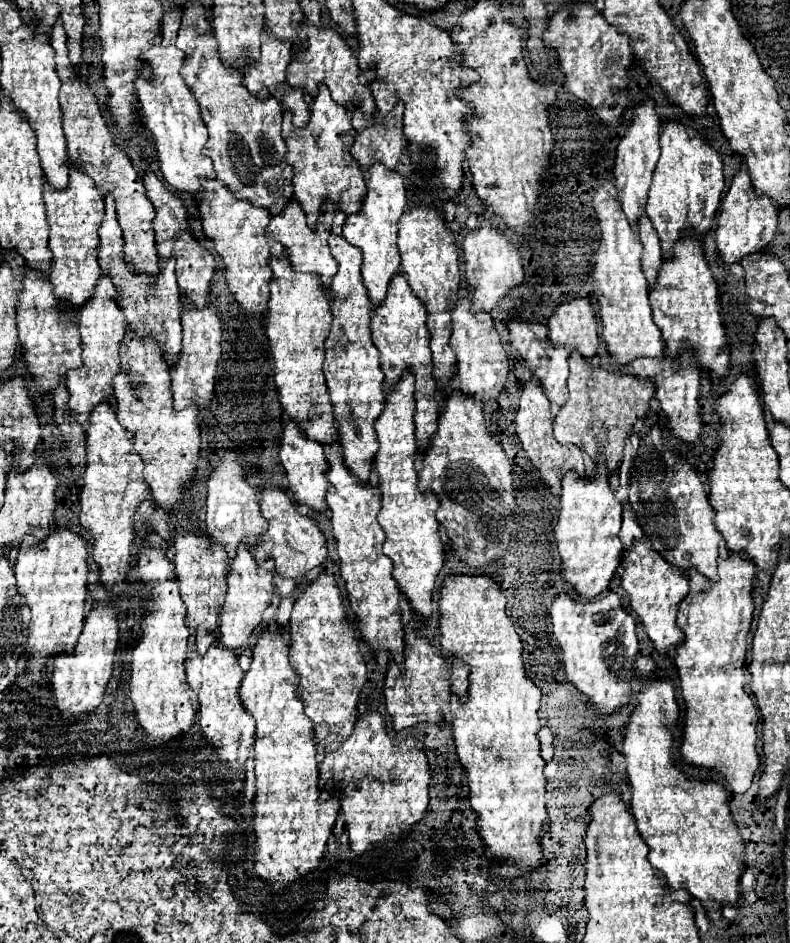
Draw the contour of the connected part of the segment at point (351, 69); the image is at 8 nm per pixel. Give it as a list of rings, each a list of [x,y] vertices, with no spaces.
[[[306,20],[302,22],[302,30],[308,34],[308,46],[294,50],[292,60],[288,64],[288,76],[286,76],[288,84],[300,86],[306,94],[314,96],[318,82],[324,82],[338,104],[344,104],[344,106],[354,104],[356,100],[354,88],[358,84],[360,68],[358,68],[354,50],[348,46],[346,38],[340,36],[336,30],[332,30],[332,26],[316,26],[316,24],[308,24]]]

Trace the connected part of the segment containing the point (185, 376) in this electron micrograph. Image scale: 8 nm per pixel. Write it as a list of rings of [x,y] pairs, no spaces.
[[[184,302],[182,332],[184,332],[184,338],[182,338],[180,360],[176,360],[176,368],[170,368],[174,408],[182,410],[190,404],[198,404],[204,412],[204,420],[208,420],[206,408],[214,392],[216,364],[220,360],[220,318],[210,304],[206,304],[204,308],[196,308],[192,302]]]

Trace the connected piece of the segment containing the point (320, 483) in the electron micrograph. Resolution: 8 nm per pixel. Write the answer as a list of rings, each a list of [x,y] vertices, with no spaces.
[[[286,420],[282,426],[282,440],[280,440],[280,462],[286,470],[288,476],[288,486],[294,494],[294,500],[298,504],[306,504],[312,510],[326,510],[326,500],[324,494],[328,490],[328,480],[326,480],[326,470],[328,470],[328,460],[324,456],[322,444],[310,440],[304,436],[302,428],[294,420]]]

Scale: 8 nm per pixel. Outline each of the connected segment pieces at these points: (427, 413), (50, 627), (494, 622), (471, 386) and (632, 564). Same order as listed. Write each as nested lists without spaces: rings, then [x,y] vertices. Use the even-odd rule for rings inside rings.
[[[396,272],[392,278],[392,284],[388,284],[388,296],[384,298],[384,304],[378,304],[372,310],[372,340],[374,346],[380,350],[380,366],[386,376],[386,390],[400,380],[404,370],[412,372],[416,378],[416,440],[420,450],[428,448],[430,436],[436,432],[438,426],[438,402],[436,402],[436,380],[432,376],[432,350],[430,350],[430,332],[426,326],[426,308],[420,302],[420,298],[412,292],[406,276],[402,272]]]
[[[56,526],[52,528],[52,532],[48,532],[48,536],[44,540],[40,540],[40,544],[36,544],[34,536],[24,536],[22,544],[20,544],[20,554],[16,560],[16,586],[18,592],[24,596],[20,604],[30,606],[32,610],[32,620],[28,624],[28,646],[26,646],[26,656],[28,656],[28,670],[32,672],[32,680],[34,684],[40,678],[40,672],[46,670],[46,658],[52,654],[60,654],[60,652],[72,652],[72,648],[76,646],[76,640],[82,632],[84,626],[84,608],[86,608],[86,594],[88,594],[88,540],[82,534],[72,532],[66,526]]]
[[[450,574],[444,578],[440,588],[440,646],[444,656],[458,656],[470,664],[470,686],[466,700],[452,696],[452,730],[454,744],[462,766],[470,780],[470,802],[478,814],[478,830],[486,842],[486,854],[494,860],[504,860],[494,868],[500,878],[516,878],[530,868],[538,866],[542,860],[540,838],[548,828],[546,814],[546,776],[544,760],[540,756],[540,740],[536,732],[540,730],[540,720],[536,716],[540,708],[540,690],[526,676],[522,662],[522,640],[514,630],[512,620],[506,616],[506,596],[498,582],[490,576],[470,576],[470,574]]]
[[[468,296],[458,298],[452,310],[452,348],[456,350],[458,358],[460,390],[478,400],[496,398],[506,384],[510,360],[504,346],[500,344],[500,336],[494,328],[492,316],[488,312],[472,312]]]
[[[645,537],[634,542],[631,548],[624,552],[622,568],[624,572],[620,580],[622,580],[622,588],[630,596],[632,610],[640,616],[642,626],[648,638],[654,642],[656,650],[666,654],[672,646],[684,640],[682,630],[676,626],[676,612],[678,612],[676,608],[678,602],[684,600],[684,596],[688,594],[688,578],[680,576],[680,568],[672,568],[672,564],[668,564],[664,556],[660,556],[660,552],[656,552]]]

